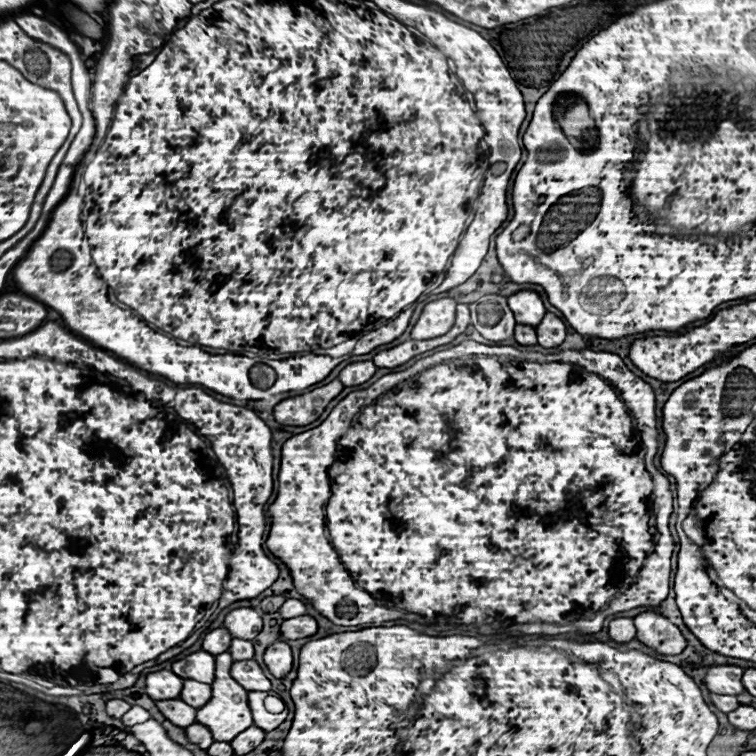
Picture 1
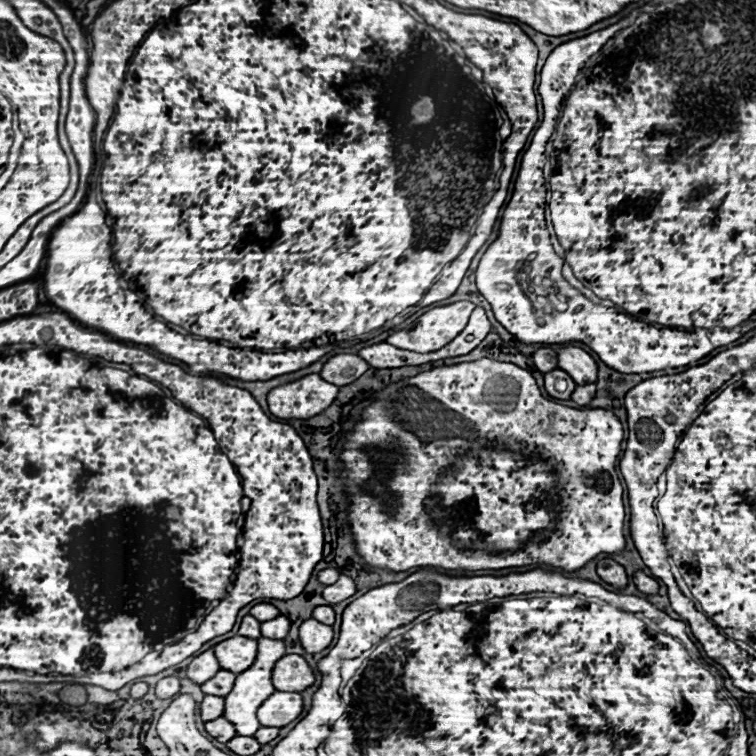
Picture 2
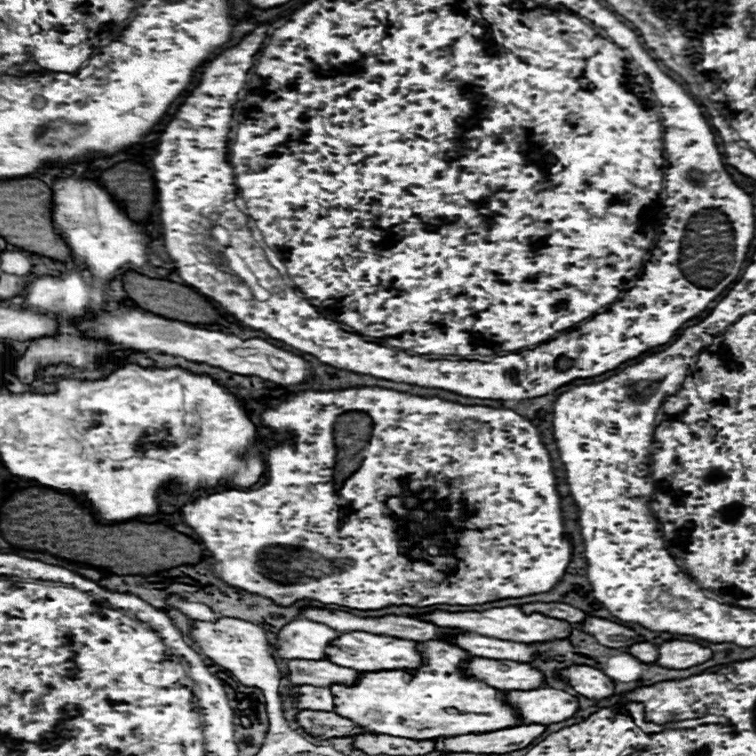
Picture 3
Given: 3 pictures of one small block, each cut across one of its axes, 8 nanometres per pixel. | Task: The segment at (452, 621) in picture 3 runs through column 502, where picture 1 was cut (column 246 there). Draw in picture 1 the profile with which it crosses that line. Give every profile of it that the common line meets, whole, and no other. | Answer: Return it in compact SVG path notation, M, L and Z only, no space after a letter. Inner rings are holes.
M236 608L226 614L224 626L230 626L232 636L242 636L242 640L252 640L262 630L262 618L254 608Z

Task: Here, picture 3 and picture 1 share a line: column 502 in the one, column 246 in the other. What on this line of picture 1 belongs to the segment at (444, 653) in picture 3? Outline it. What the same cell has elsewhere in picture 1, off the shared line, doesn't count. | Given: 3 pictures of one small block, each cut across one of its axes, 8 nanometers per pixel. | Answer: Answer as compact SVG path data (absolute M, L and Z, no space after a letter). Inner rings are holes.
M222 652L216 656L216 680L212 682L212 698L198 708L196 712L196 722L210 728L214 740L234 740L238 732L244 732L246 728L252 726L252 714L248 708L248 692L230 676L230 664L234 660L230 658L228 652Z

